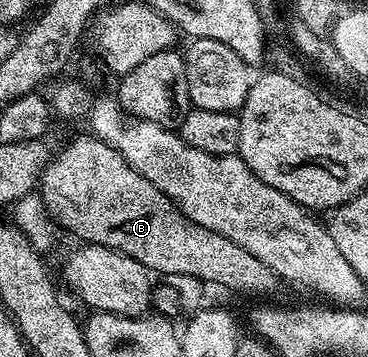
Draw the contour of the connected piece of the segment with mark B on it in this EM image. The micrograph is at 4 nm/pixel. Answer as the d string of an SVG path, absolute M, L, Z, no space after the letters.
M84 136L77 138L74 142L69 142L65 150L61 150L52 155L51 161L41 173L39 183L39 195L45 202L49 217L60 227L62 231L70 230L75 237L81 238L82 243L111 248L115 252L123 252L131 256L131 260L139 260L146 271L153 270L158 276L171 273L180 275L195 276L199 280L214 281L216 283L227 284L237 296L243 294L258 294L258 299L269 300L273 293L280 286L283 286L282 279L278 278L263 260L257 260L247 252L247 248L241 248L227 236L219 232L211 232L211 228L203 228L195 224L186 214L179 209L151 180L139 176L135 168L123 160L115 148L103 144L97 138Z

